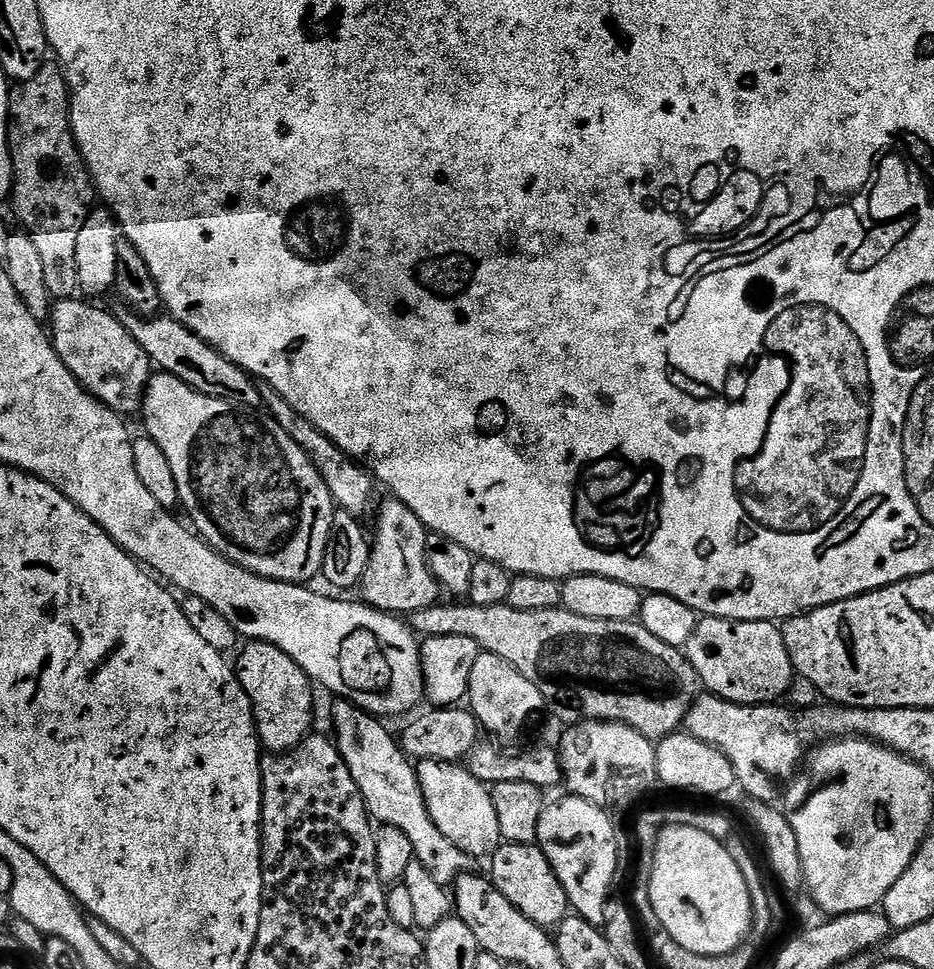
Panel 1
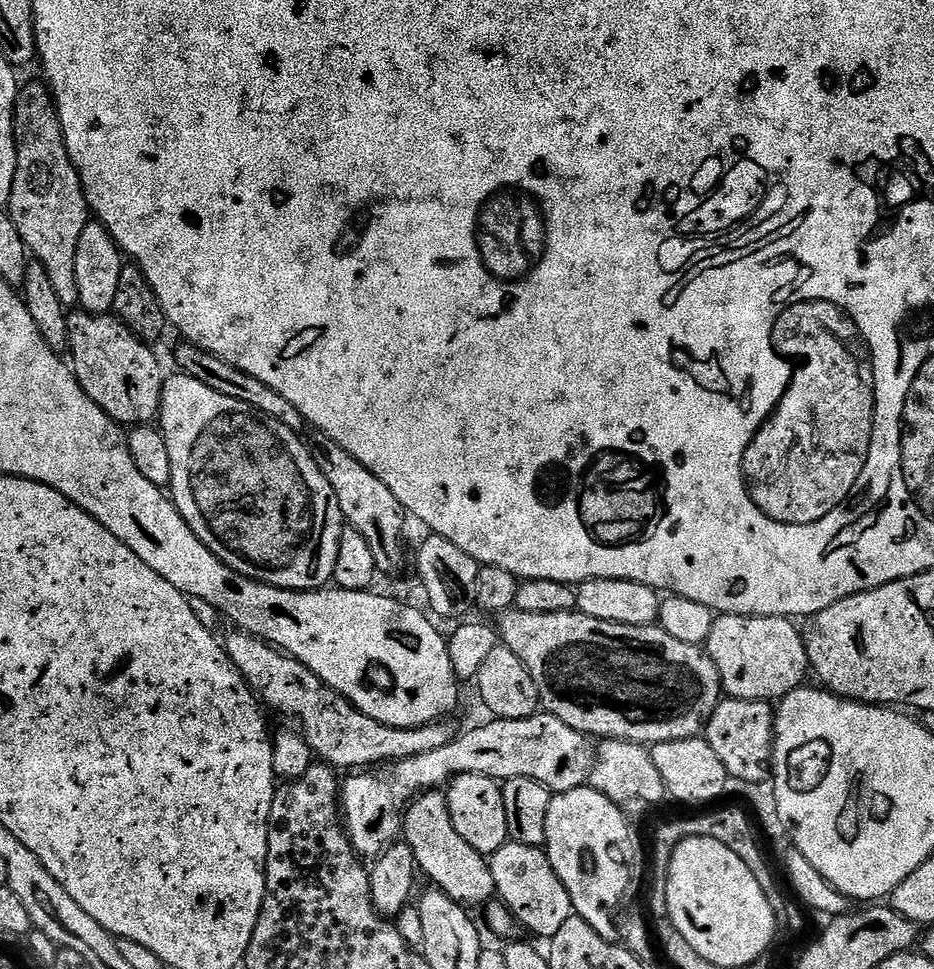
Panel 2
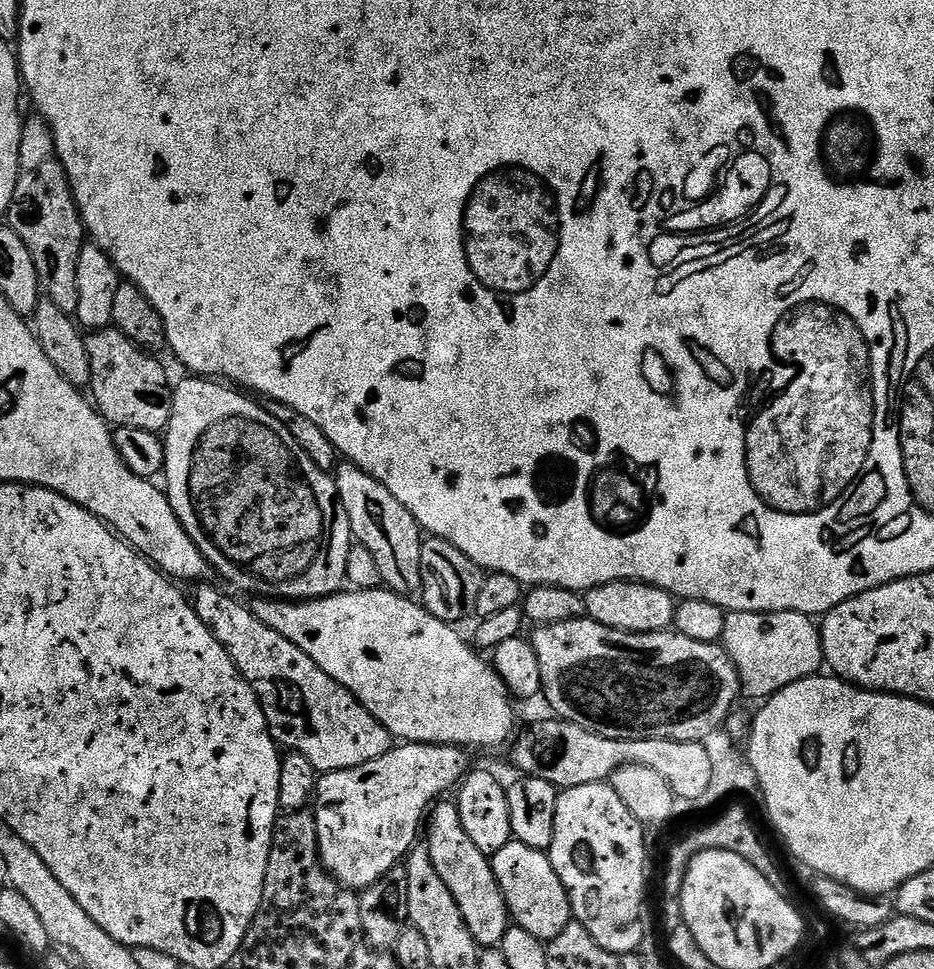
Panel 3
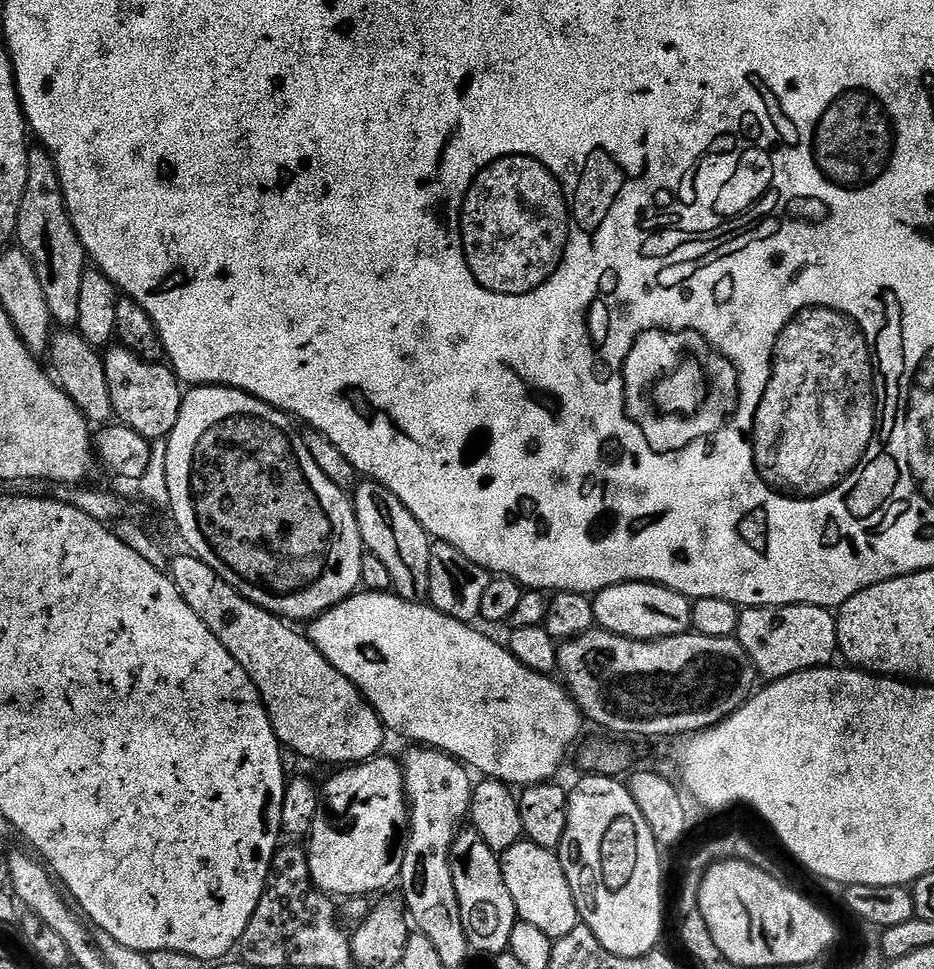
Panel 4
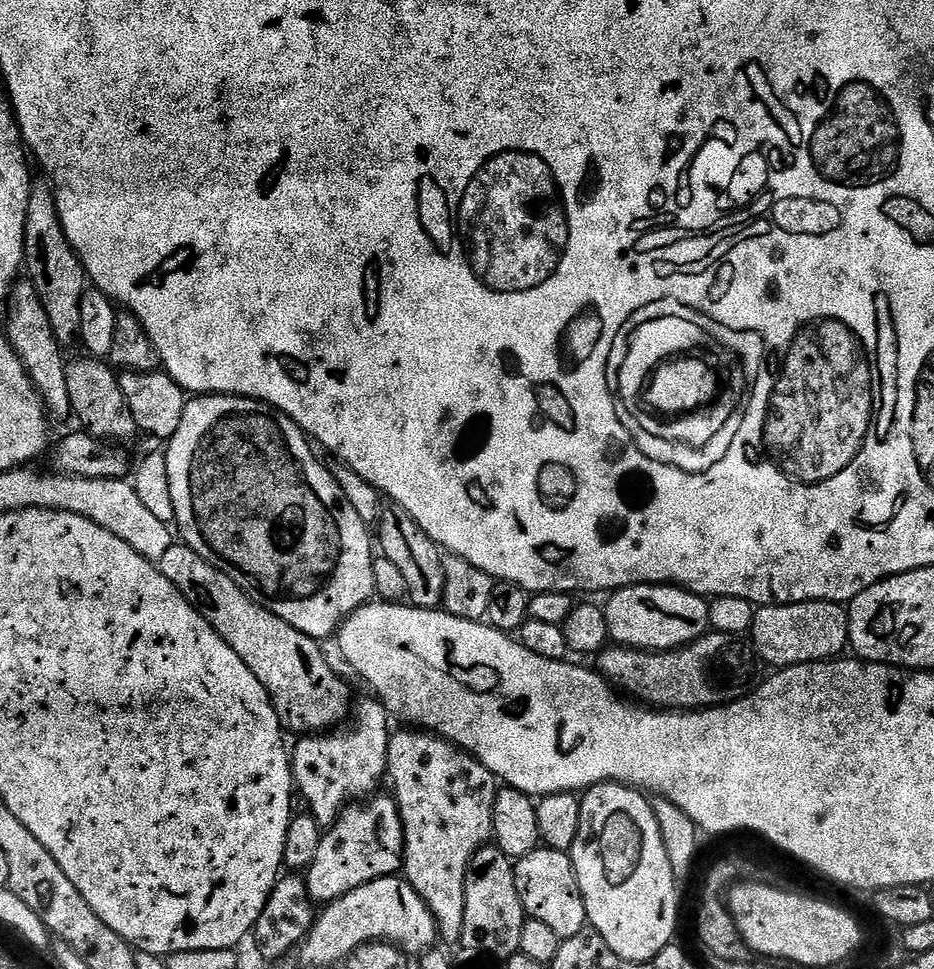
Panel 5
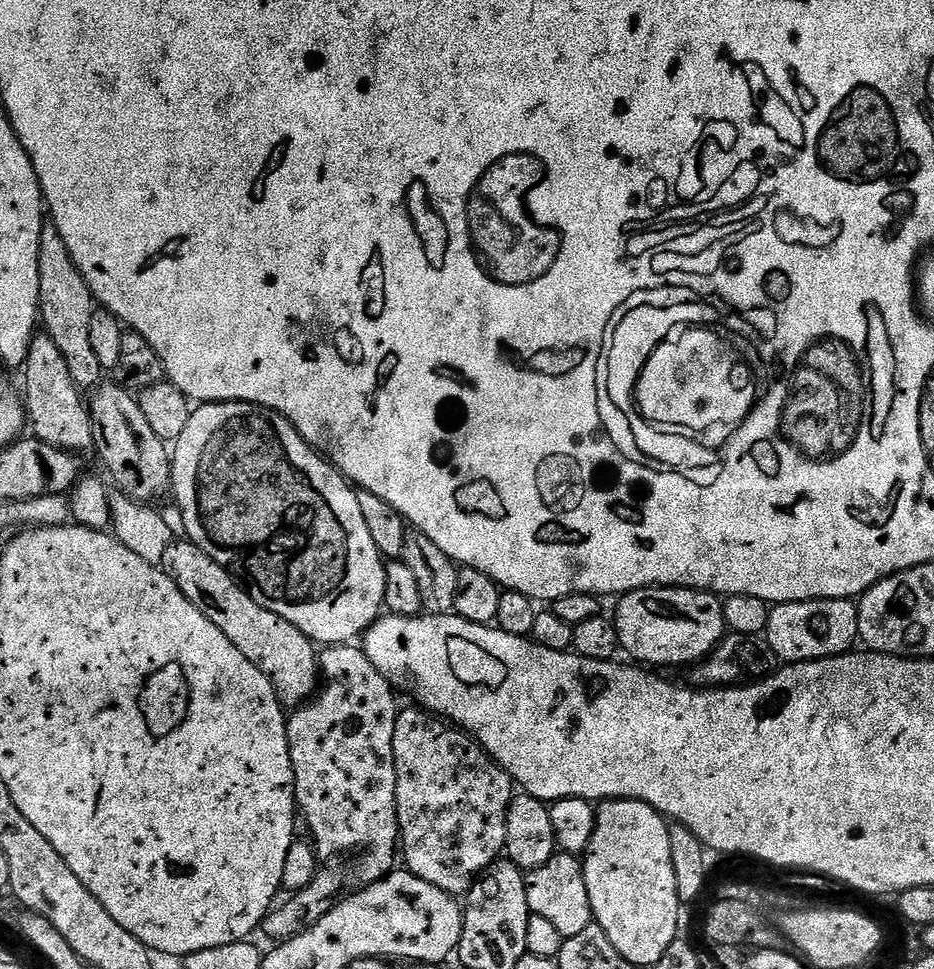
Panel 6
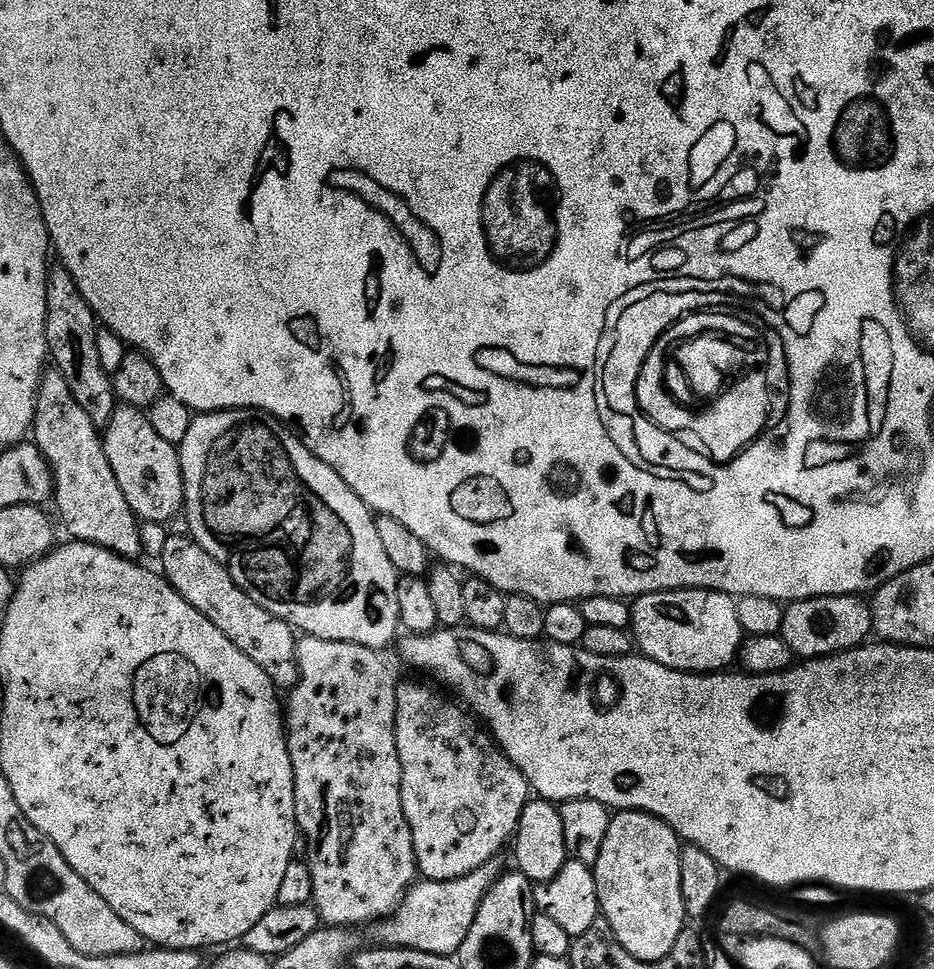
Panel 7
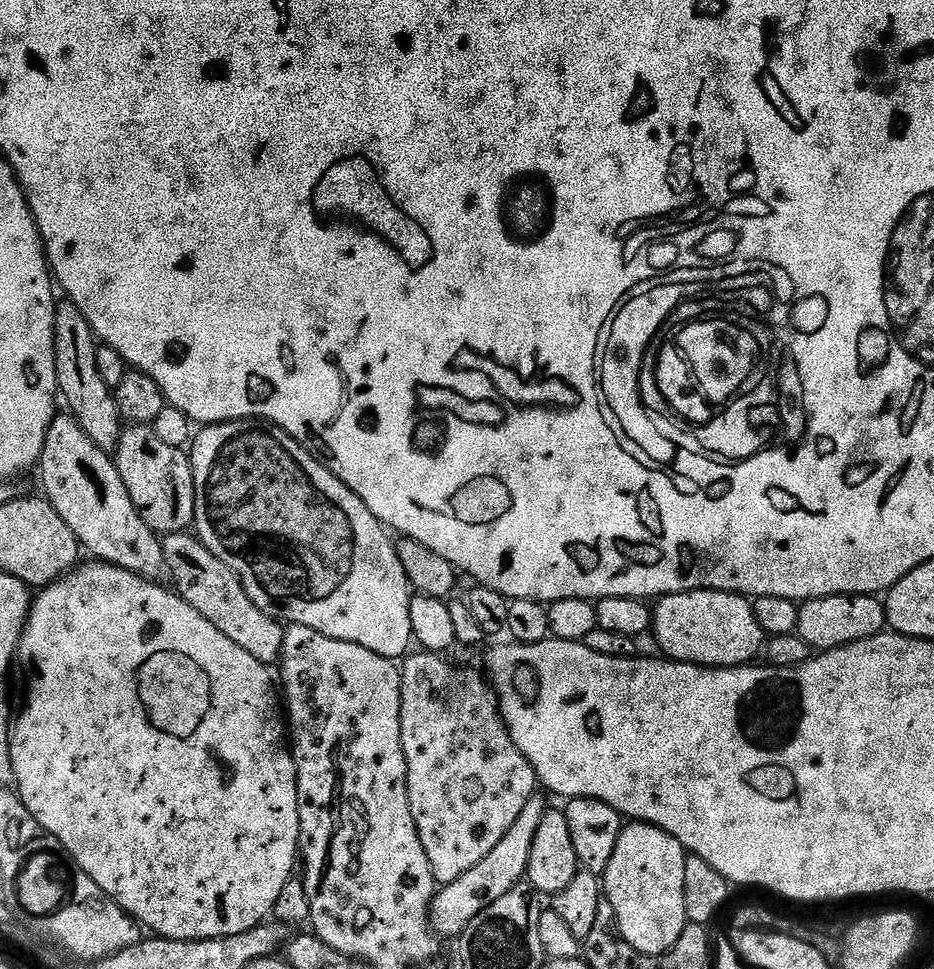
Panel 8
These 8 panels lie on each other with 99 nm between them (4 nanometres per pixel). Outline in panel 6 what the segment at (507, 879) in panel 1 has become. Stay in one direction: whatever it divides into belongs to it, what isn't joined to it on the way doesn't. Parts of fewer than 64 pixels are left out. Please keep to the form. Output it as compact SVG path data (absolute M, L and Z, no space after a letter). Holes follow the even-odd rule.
M567 854L552 856L550 862L546 862L546 866L538 866L533 872L525 875L524 885L526 886L526 902L529 913L538 918L547 918L557 928L558 934L562 934L565 938L578 934L581 930L586 930L586 926L593 924L590 894L586 894L584 866L577 857Z

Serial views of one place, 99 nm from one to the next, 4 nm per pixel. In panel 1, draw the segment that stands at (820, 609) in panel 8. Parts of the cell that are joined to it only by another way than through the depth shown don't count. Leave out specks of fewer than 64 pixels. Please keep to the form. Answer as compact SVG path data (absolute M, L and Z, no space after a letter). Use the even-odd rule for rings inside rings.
M717 616L697 619L686 655L711 695L735 704L775 704L783 701L794 681L794 669L783 631L771 620L727 620Z

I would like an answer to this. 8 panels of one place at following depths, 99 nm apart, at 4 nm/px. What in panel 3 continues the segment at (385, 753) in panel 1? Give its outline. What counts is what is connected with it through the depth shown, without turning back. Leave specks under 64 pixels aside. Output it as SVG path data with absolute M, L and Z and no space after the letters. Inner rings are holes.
M437 803L431 809L430 823L426 828L426 836L428 832L426 847L430 860L434 862L434 870L438 870L438 878L446 882L446 890L454 894L454 902L458 902L458 910L477 945L481 949L495 948L502 942L510 926L508 907L502 898L498 878L494 878L490 857L482 854L482 850L474 846L470 834L462 830L462 818L455 803L444 803Z

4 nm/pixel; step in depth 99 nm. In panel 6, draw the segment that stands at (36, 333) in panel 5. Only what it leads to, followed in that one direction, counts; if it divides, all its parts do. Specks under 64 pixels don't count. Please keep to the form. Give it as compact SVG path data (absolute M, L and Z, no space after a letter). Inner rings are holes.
M47 334L33 336L26 362L22 369L24 375L24 392L22 399L27 423L31 435L35 439L46 442L55 448L65 448L68 452L84 454L94 445L92 419L88 413L88 404L82 397L82 390L70 378L70 370L66 366L66 358L62 358L62 350L54 346Z

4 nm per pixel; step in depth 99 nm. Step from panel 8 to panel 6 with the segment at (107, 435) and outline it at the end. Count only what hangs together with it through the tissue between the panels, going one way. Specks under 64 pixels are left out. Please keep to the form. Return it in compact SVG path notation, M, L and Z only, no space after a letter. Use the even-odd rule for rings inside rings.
M51 226L42 230L38 250L38 282L43 331L52 339L54 346L62 350L62 358L66 358L70 378L74 378L76 385L81 390L95 389L101 383L99 374L102 369L90 343L90 322L94 311L92 291L86 286L78 266L74 266L70 250L66 250L66 242L62 242L62 234Z

